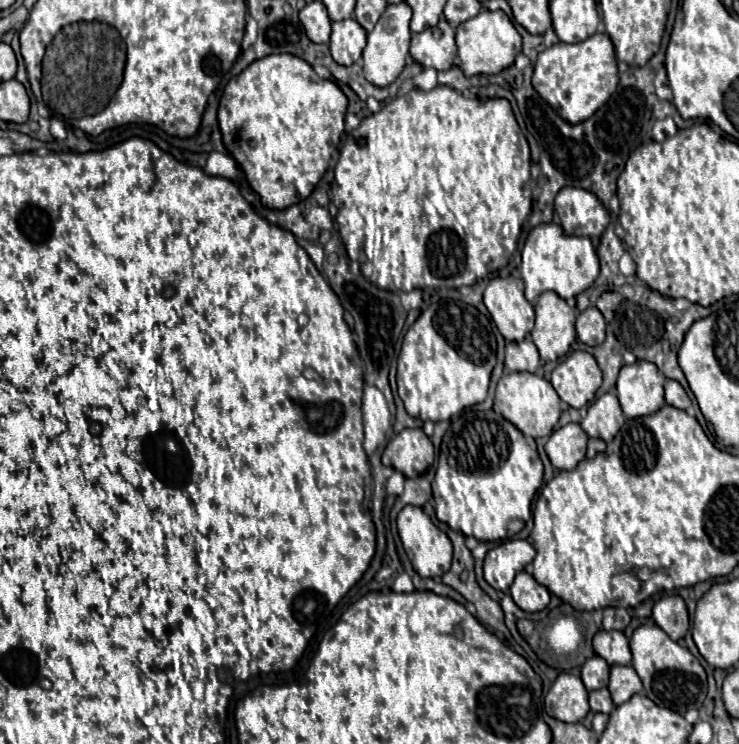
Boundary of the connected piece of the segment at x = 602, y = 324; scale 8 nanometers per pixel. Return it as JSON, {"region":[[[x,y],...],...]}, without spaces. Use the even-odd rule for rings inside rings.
{"region":[[[588,307],[586,311],[582,311],[576,319],[576,331],[578,331],[578,341],[596,347],[600,343],[604,343],[606,337],[606,321],[602,317],[602,313],[596,307]]]}

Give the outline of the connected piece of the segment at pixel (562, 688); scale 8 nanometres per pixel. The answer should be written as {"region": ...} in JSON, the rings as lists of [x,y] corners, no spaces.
{"region":[[[560,673],[544,699],[544,709],[550,717],[560,719],[564,723],[582,721],[590,711],[588,691],[582,679],[570,673]]]}

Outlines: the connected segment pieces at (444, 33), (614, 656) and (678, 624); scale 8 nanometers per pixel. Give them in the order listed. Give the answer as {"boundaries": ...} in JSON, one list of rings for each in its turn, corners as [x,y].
{"boundaries":[[[[440,19],[436,27],[430,27],[422,33],[412,35],[410,55],[422,67],[432,67],[436,71],[446,71],[454,65],[456,57],[456,39],[454,27]]],[[[598,631],[594,635],[594,651],[608,665],[630,665],[632,653],[628,647],[628,639],[622,631]]],[[[680,595],[662,597],[654,605],[652,619],[672,641],[680,641],[688,633],[688,611]]]]}

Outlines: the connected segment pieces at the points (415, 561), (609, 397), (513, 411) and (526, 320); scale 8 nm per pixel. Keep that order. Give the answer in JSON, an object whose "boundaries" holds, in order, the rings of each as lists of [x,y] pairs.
{"boundaries":[[[[408,505],[400,511],[398,515],[398,535],[402,539],[402,545],[404,545],[404,551],[408,555],[408,559],[412,561],[412,567],[414,571],[420,575],[420,577],[442,577],[444,571],[448,571],[450,563],[452,563],[452,543],[450,539],[430,521],[430,517],[420,509],[420,507],[414,507],[414,505]]],[[[604,393],[590,407],[588,415],[582,419],[580,427],[588,437],[598,437],[602,441],[612,441],[620,427],[624,425],[624,415],[614,393]]],[[[510,373],[502,375],[496,387],[496,407],[512,425],[516,425],[526,437],[538,439],[548,437],[560,419],[560,397],[556,395],[554,387],[532,373]]],[[[492,279],[484,291],[484,305],[504,339],[520,341],[534,327],[534,307],[524,297],[522,279]]]]}

